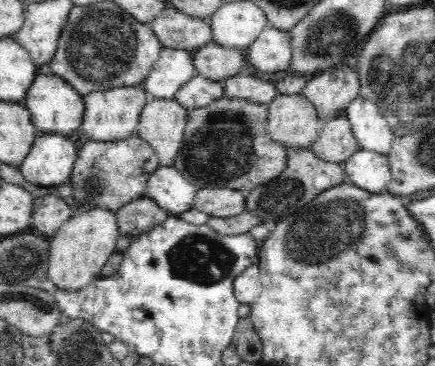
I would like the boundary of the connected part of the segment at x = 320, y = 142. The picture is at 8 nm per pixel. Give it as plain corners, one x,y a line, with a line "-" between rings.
341,111
338,117
321,124
318,138
311,144
313,153
328,162
343,164
361,147
352,137
347,114

